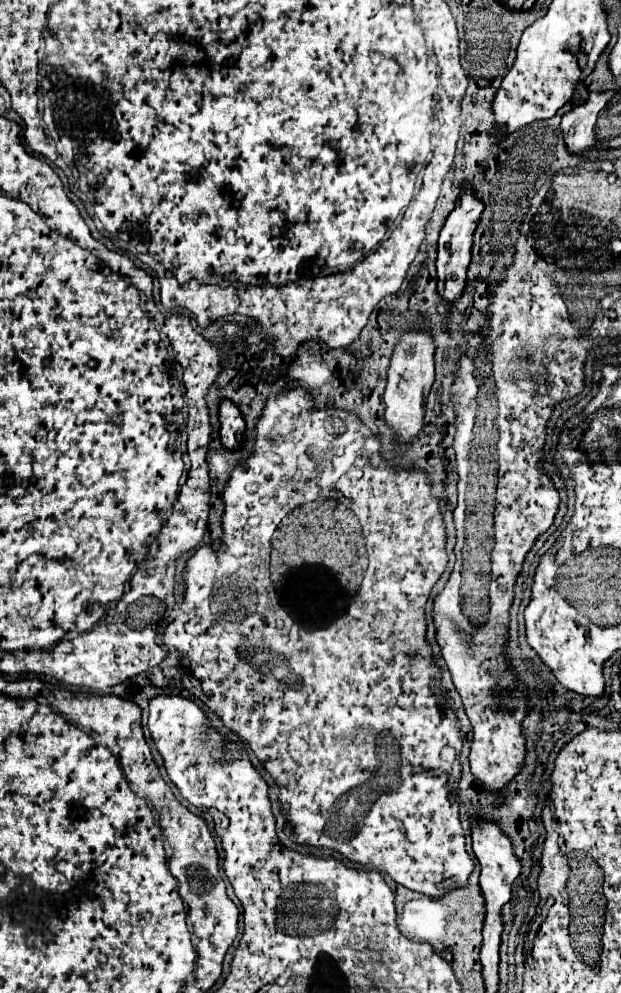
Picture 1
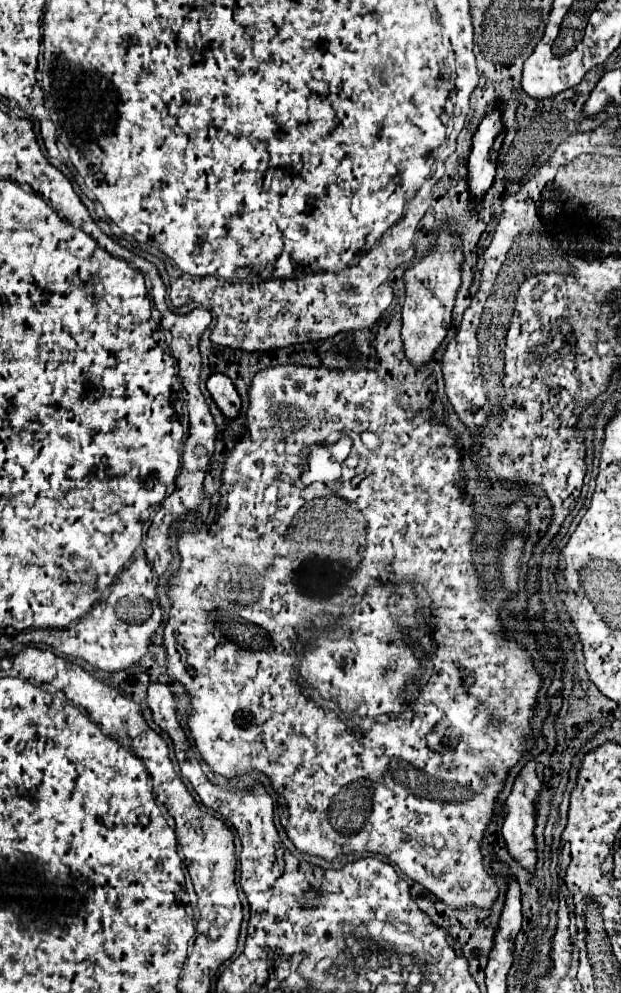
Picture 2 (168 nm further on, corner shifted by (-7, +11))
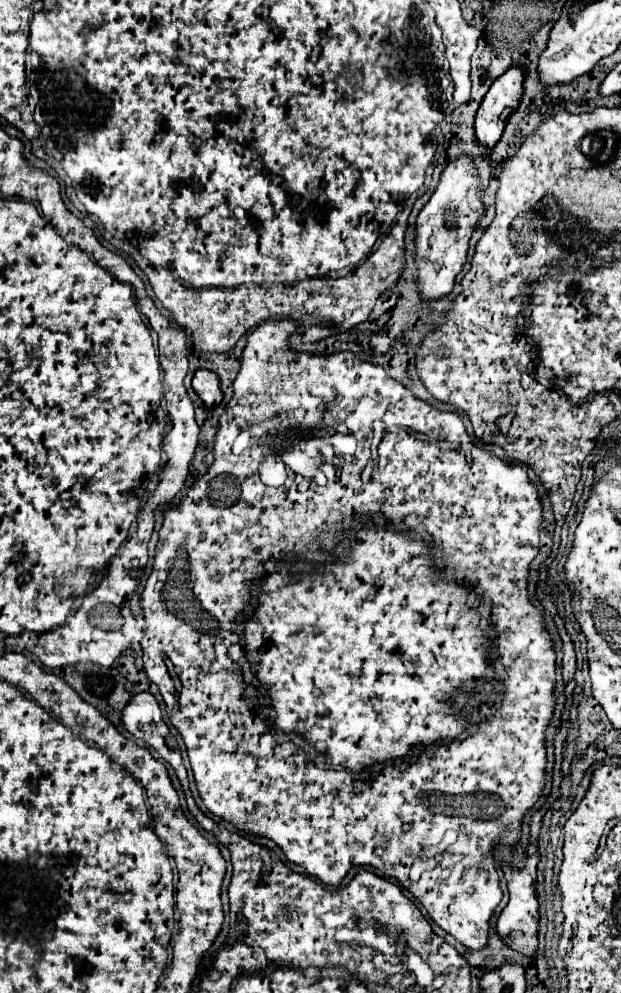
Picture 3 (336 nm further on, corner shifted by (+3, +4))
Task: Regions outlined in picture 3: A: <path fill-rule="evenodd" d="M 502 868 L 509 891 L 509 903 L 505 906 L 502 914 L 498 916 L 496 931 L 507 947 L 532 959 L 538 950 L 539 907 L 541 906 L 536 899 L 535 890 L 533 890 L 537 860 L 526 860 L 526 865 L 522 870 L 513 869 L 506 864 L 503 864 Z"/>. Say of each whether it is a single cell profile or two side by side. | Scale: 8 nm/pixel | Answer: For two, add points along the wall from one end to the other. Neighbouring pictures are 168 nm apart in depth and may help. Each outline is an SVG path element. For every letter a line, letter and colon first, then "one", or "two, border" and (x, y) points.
A: one

